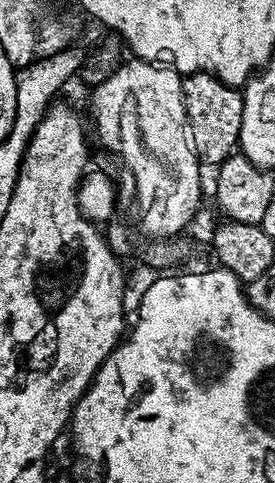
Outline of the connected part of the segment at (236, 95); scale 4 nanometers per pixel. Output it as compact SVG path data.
M190 72L182 79L182 98L188 115L188 129L192 131L192 148L201 165L219 166L227 156L233 155L239 145L239 130L242 128L243 91L231 84L223 84L218 77L209 72Z

